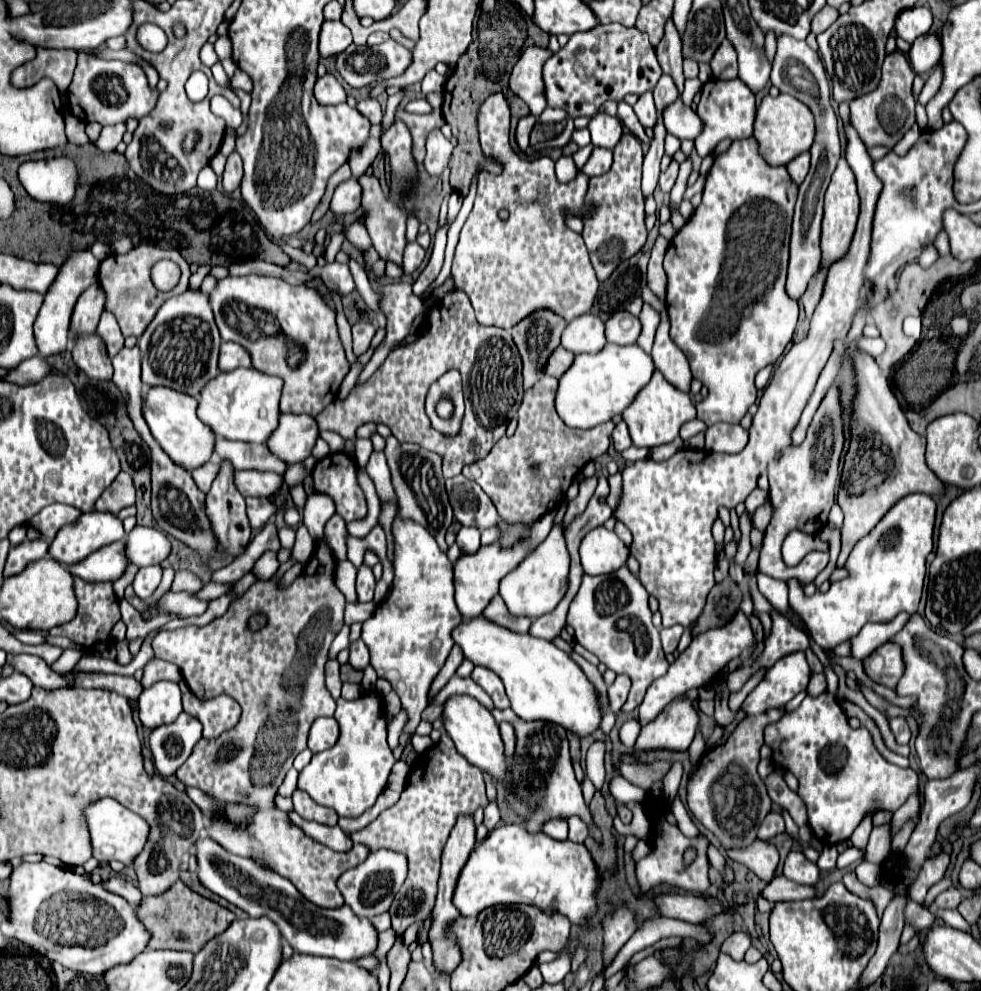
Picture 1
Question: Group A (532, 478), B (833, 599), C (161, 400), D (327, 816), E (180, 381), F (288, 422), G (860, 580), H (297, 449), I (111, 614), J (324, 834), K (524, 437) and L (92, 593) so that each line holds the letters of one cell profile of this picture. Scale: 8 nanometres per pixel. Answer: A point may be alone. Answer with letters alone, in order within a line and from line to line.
A K
B G
C
D
E
F H
I L
J

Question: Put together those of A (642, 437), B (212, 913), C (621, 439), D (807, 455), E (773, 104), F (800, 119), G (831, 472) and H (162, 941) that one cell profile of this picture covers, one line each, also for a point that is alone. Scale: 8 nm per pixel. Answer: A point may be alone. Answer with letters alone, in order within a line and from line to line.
A
B H
C
D G
E F

